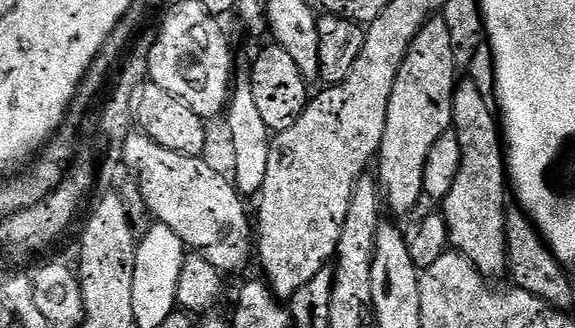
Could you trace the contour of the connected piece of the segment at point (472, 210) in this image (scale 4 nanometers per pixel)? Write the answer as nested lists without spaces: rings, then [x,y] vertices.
[[[469,79],[459,80],[454,87],[452,99],[452,132],[460,143],[460,171],[456,171],[456,180],[452,189],[440,203],[440,212],[448,227],[450,249],[464,255],[479,269],[483,277],[493,279],[507,272],[506,267],[506,197],[508,201],[508,174],[504,158],[504,138],[500,132],[500,121],[495,110],[490,110],[488,99],[480,95],[480,87]]]

